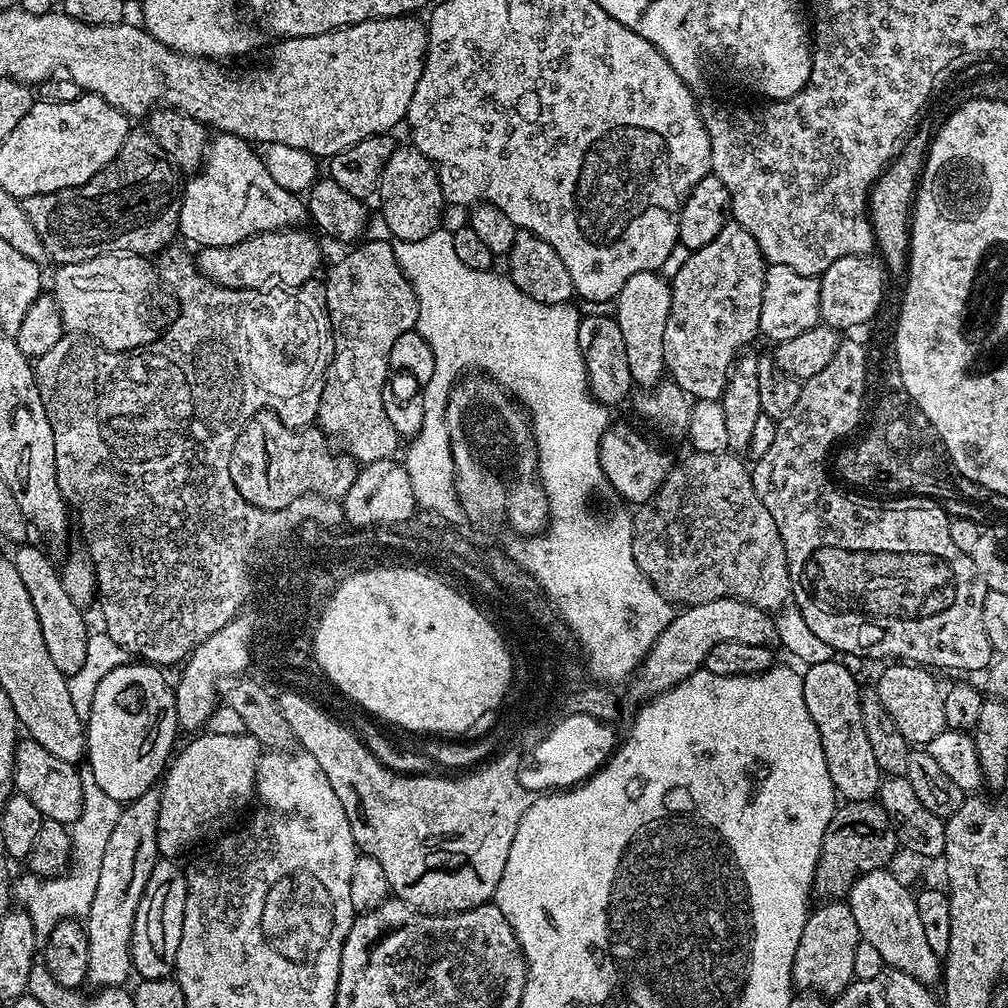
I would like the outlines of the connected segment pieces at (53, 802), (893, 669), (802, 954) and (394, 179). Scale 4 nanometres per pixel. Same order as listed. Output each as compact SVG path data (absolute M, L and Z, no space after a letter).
M31 738L21 739L16 745L14 782L16 792L30 798L30 802L38 806L45 820L70 826L82 814L82 782L77 765L62 762L62 758L54 758L54 754L46 750L46 746L38 746L38 742L34 742Z
M892 662L874 684L874 690L886 706L890 718L898 725L898 734L906 738L909 746L927 746L931 740L938 738L938 734L946 731L944 723L946 714L942 711L944 693L941 685L936 685L936 680L929 669L907 662Z
M832 898L821 908L813 907L802 930L798 950L794 954L792 983L797 989L819 992L825 998L835 998L848 989L854 979L854 950L858 950L860 931L854 914L843 899Z
M414 146L396 147L390 154L390 162L386 162L386 170L382 170L378 201L379 215L384 217L389 233L398 240L417 240L426 238L426 234L441 227L440 215L446 209L444 191L436 168Z

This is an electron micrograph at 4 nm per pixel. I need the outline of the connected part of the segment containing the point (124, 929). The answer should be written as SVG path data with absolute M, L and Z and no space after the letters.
M156 786L145 790L138 799L127 801L120 809L118 822L106 845L93 904L86 917L90 950L87 983L96 984L92 986L97 989L127 985L128 975L133 975L132 931L134 918L138 914L138 902L142 902L146 882L150 882L150 870L154 870L158 859L156 830L159 805L160 789Z

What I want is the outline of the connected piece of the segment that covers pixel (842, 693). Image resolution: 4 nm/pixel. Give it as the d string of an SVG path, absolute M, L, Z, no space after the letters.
M833 658L803 669L802 698L806 698L806 710L810 710L814 726L818 726L818 738L822 738L822 750L826 754L826 770L830 770L837 793L844 798L871 800L880 791L882 773L878 762L874 762L866 726L862 726L862 688L856 685L855 674L838 661Z

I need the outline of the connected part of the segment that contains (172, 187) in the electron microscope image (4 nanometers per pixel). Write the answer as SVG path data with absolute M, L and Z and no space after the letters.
M129 131L122 150L90 182L80 188L67 188L50 194L34 194L23 197L22 203L30 226L42 240L44 255L57 265L83 262L95 256L113 254L135 254L147 257L158 254L173 243L180 226L180 193L182 180L171 160L167 159L160 145L156 144L147 131Z

